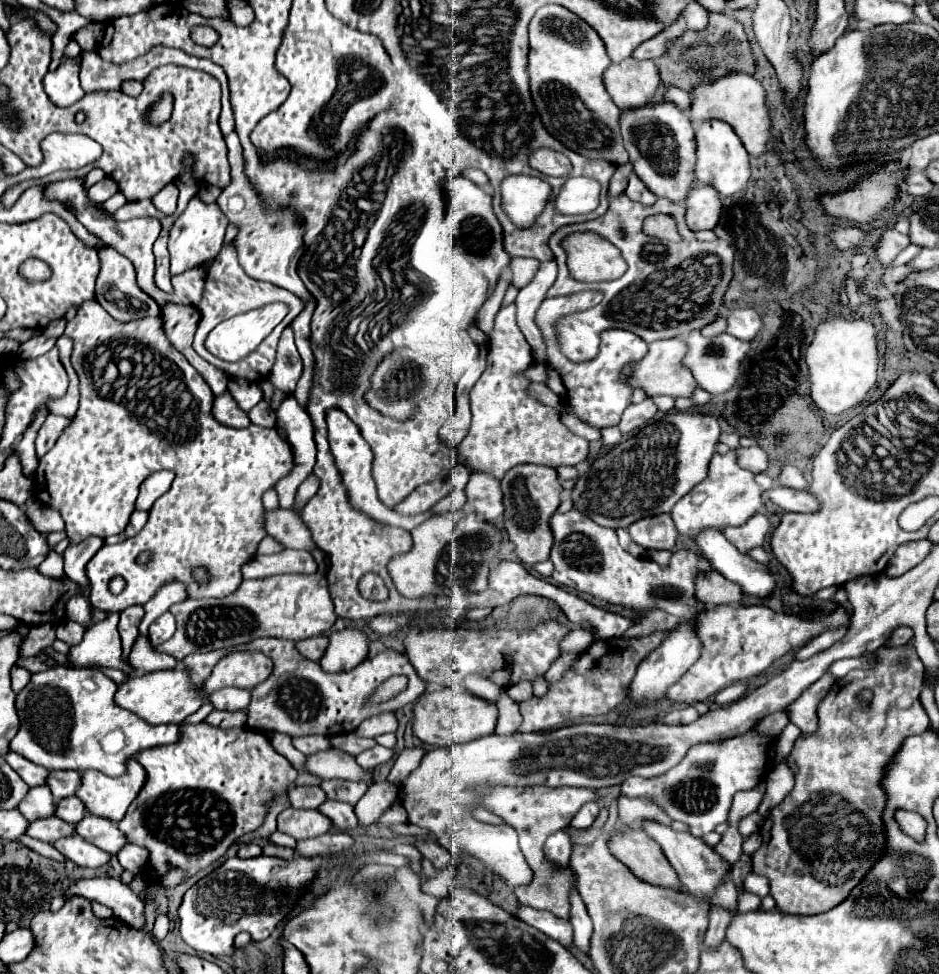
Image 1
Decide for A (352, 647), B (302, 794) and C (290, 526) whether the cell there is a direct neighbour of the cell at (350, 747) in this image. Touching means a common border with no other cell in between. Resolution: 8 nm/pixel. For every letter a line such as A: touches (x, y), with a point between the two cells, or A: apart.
A: apart
B: apart
C: apart

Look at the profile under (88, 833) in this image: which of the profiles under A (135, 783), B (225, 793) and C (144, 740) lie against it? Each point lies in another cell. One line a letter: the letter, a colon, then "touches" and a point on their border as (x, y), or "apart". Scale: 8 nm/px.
A: touches (101, 816)
B: touches (121, 832)
C: apart

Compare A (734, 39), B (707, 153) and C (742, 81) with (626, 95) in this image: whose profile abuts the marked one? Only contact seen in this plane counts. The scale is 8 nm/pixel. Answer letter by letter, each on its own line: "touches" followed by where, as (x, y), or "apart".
A: touches (658, 72)
B: apart
C: apart

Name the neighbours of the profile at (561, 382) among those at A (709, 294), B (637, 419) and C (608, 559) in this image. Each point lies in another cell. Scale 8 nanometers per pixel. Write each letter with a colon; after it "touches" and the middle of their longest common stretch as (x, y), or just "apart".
A: touches (580, 311)
B: touches (622, 413)
C: apart

